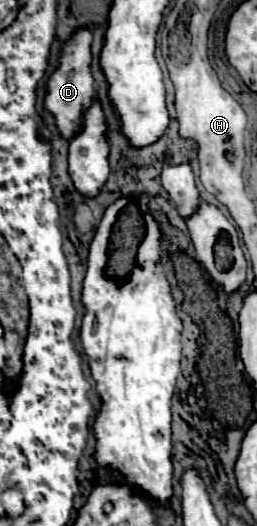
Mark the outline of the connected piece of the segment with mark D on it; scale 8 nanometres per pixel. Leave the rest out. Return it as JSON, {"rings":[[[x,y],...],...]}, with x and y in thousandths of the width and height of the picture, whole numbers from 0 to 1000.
{"rings":[[[311,53],[311,61],[280,61],[280,68],[241,80],[241,95],[226,106],[226,129],[195,141],[179,156],[179,179],[171,179],[171,209],[195,213],[218,228],[218,243],[249,266],[280,266],[280,251],[296,251],[296,236],[311,236],[311,213],[358,198],[366,183],[366,152],[350,141],[350,80],[358,61],[342,53]]]}

